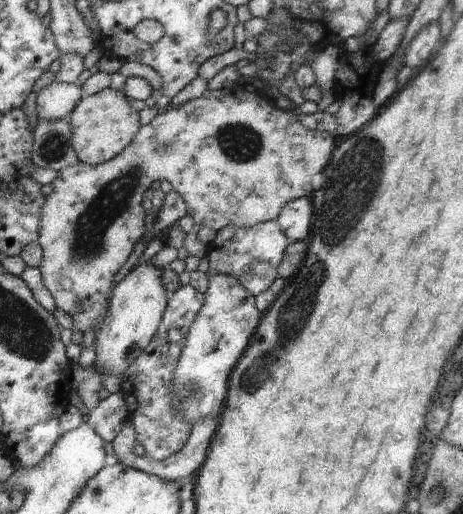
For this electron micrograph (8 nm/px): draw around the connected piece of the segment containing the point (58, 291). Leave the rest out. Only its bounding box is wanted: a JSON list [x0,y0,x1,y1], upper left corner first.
[38,83,335,342]

